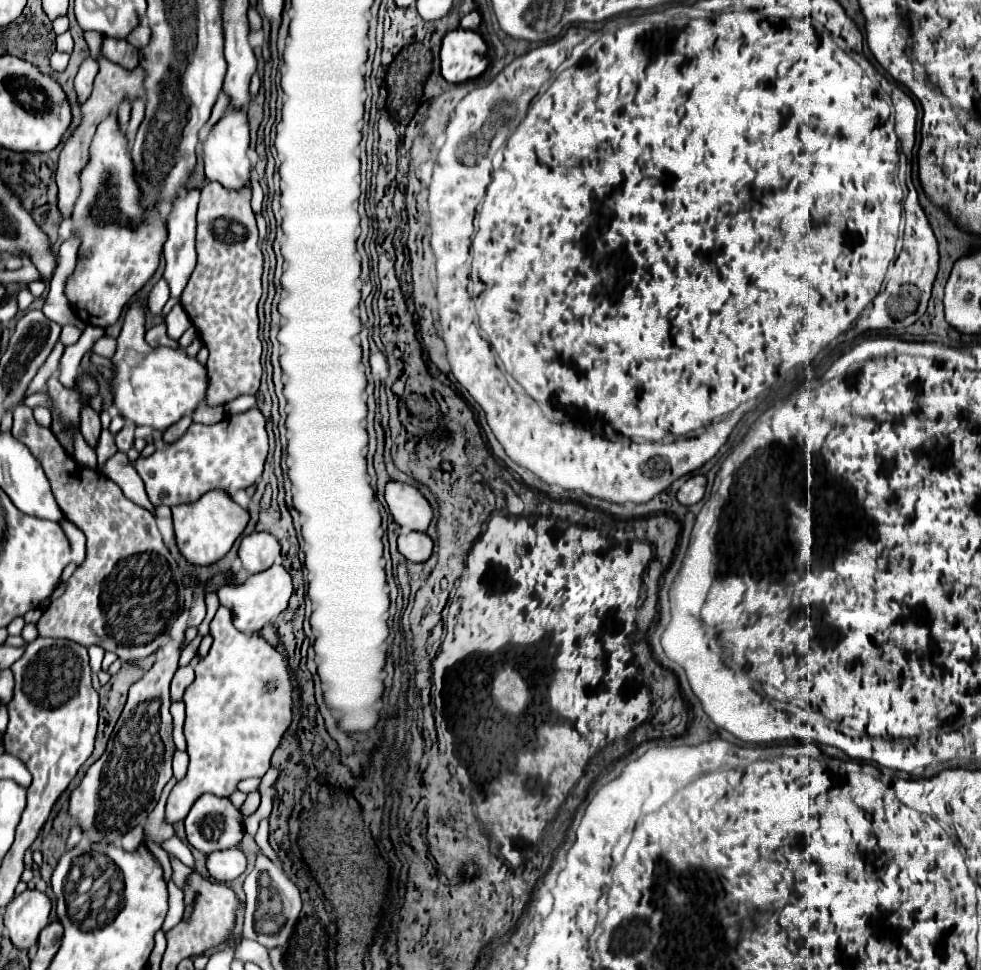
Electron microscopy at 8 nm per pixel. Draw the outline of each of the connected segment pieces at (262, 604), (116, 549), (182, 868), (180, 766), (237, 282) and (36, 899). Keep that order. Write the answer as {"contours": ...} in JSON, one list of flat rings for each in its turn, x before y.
{"contours":[[[272,565,270,569,266,569,262,573,250,575,246,579,246,583,242,583,242,585,218,589,220,605,230,609,232,625,242,633,256,633,264,625,272,623,288,607,290,595,292,595,292,579,282,565]],[[26,405,16,407,12,435,20,443,24,443,40,461,52,485,54,499,62,509,64,517,72,521,78,529,82,529,82,533,86,535,86,559,82,565,76,567,72,577,68,579,64,593,52,601,52,605,42,613,40,621,36,623,40,637,70,639,84,647,102,645,106,651,114,651,122,661,138,661,158,651,168,639,168,631,174,617,180,615,180,611,184,609,186,589,182,583,182,571,178,563,162,543,160,531,156,527,156,517,148,509,126,499,122,489,114,481,110,481,108,477,100,475,94,469,78,465,60,447,58,439,48,427,38,427,30,407]],[[170,856,170,862,173,870,172,880,176,885,178,885,178,887,183,889,186,885,186,879,188,875,190,875,190,873,193,871,193,868,184,865,174,856]],[[176,751,176,753,174,753,174,779,176,779,176,781,182,781,182,779,184,779,186,767,188,767,188,753]],[[210,181,202,189,196,227,196,269,180,297,184,311,208,347,208,405,224,405,238,395,254,395,260,387,258,303,262,295,262,251,250,207,250,189,224,189]],[[26,889,16,895,4,911,4,925,10,931,12,943,20,949,30,949,36,945,40,931,48,925,48,915,50,899,46,893]]]}

